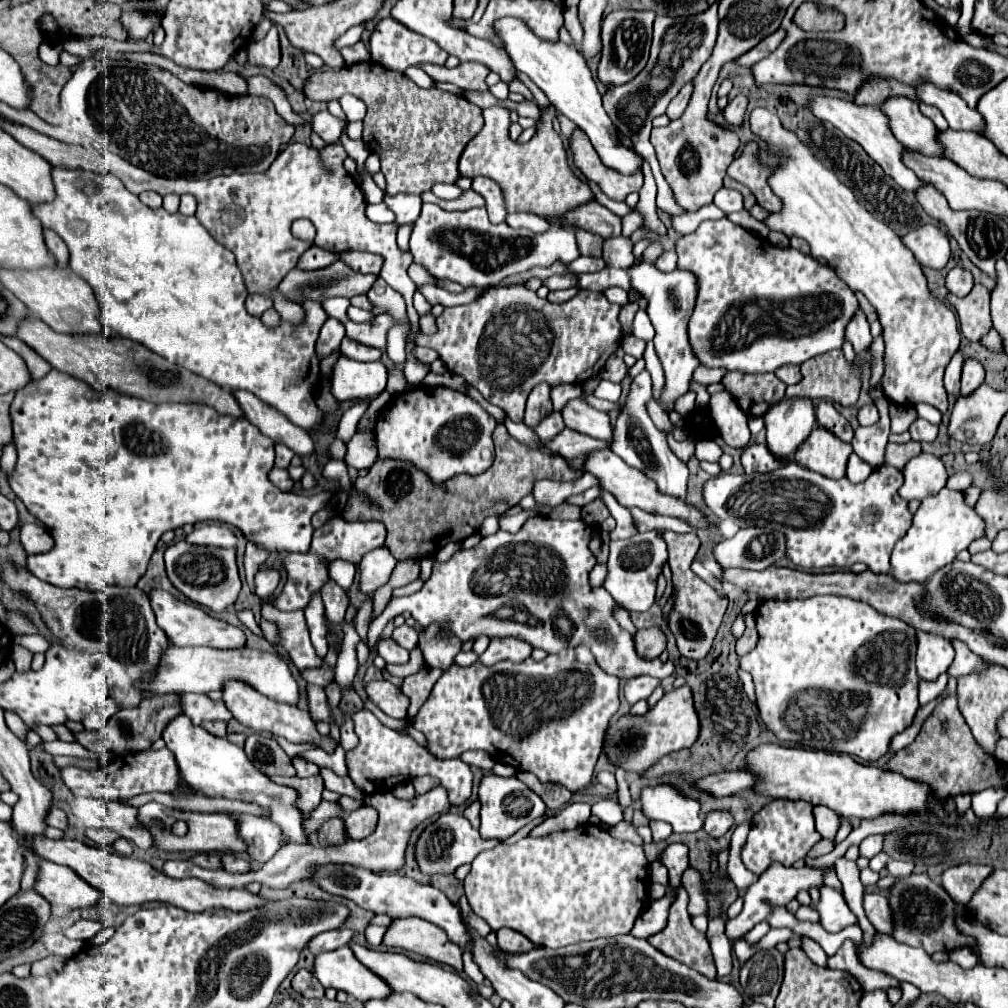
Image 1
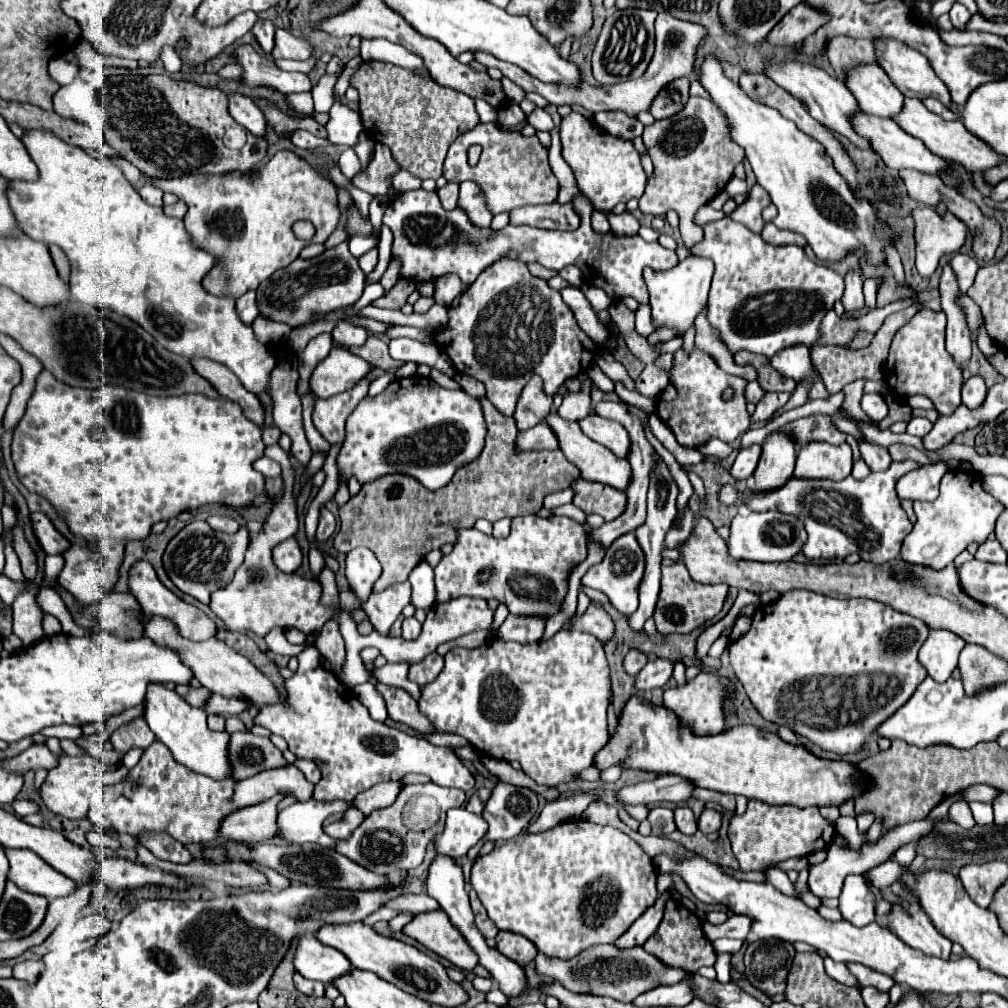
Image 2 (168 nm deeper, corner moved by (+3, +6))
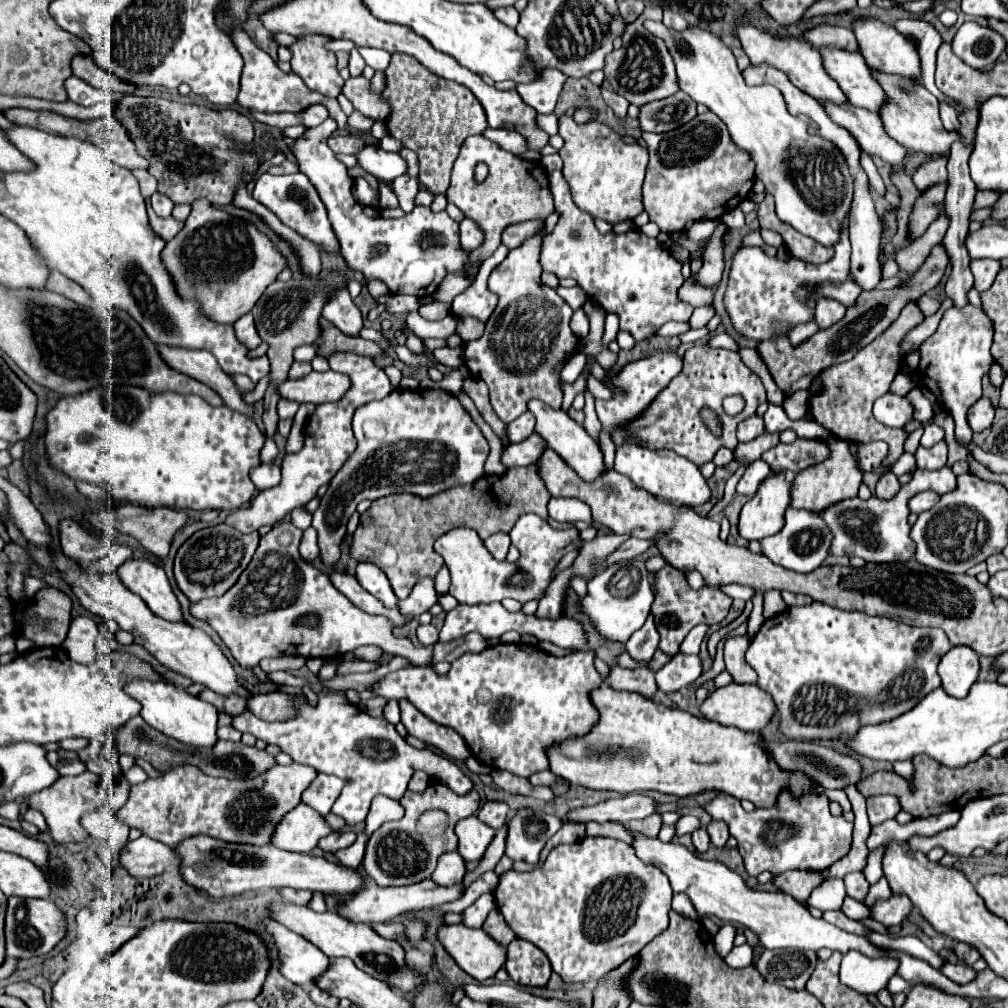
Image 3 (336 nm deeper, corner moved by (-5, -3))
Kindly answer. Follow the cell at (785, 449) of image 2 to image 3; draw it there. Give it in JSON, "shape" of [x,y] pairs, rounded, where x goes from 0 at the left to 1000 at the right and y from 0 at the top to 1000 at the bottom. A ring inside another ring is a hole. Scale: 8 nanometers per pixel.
{"shape":[[[764,472],[734,508],[732,528],[742,538],[756,536],[778,522],[778,506],[784,502],[784,478],[778,472]]]}

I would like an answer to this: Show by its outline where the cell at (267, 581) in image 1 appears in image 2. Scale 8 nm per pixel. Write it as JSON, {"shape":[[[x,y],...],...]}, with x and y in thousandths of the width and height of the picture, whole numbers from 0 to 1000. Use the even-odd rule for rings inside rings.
{"shape":[[[292,533],[280,537],[276,543],[272,543],[272,561],[280,566],[280,568],[292,568],[298,559],[300,559],[300,549],[298,549],[298,543],[294,539]]]}

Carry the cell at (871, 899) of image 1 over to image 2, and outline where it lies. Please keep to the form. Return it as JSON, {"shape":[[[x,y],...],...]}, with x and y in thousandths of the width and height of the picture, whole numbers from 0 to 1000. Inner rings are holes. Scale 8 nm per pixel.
{"shape":[[[885,896],[883,904],[879,906],[879,920],[899,938],[925,947],[942,951],[944,934],[938,932],[935,926],[929,924],[929,920],[923,916],[921,908],[917,904],[903,906],[891,896]]]}

